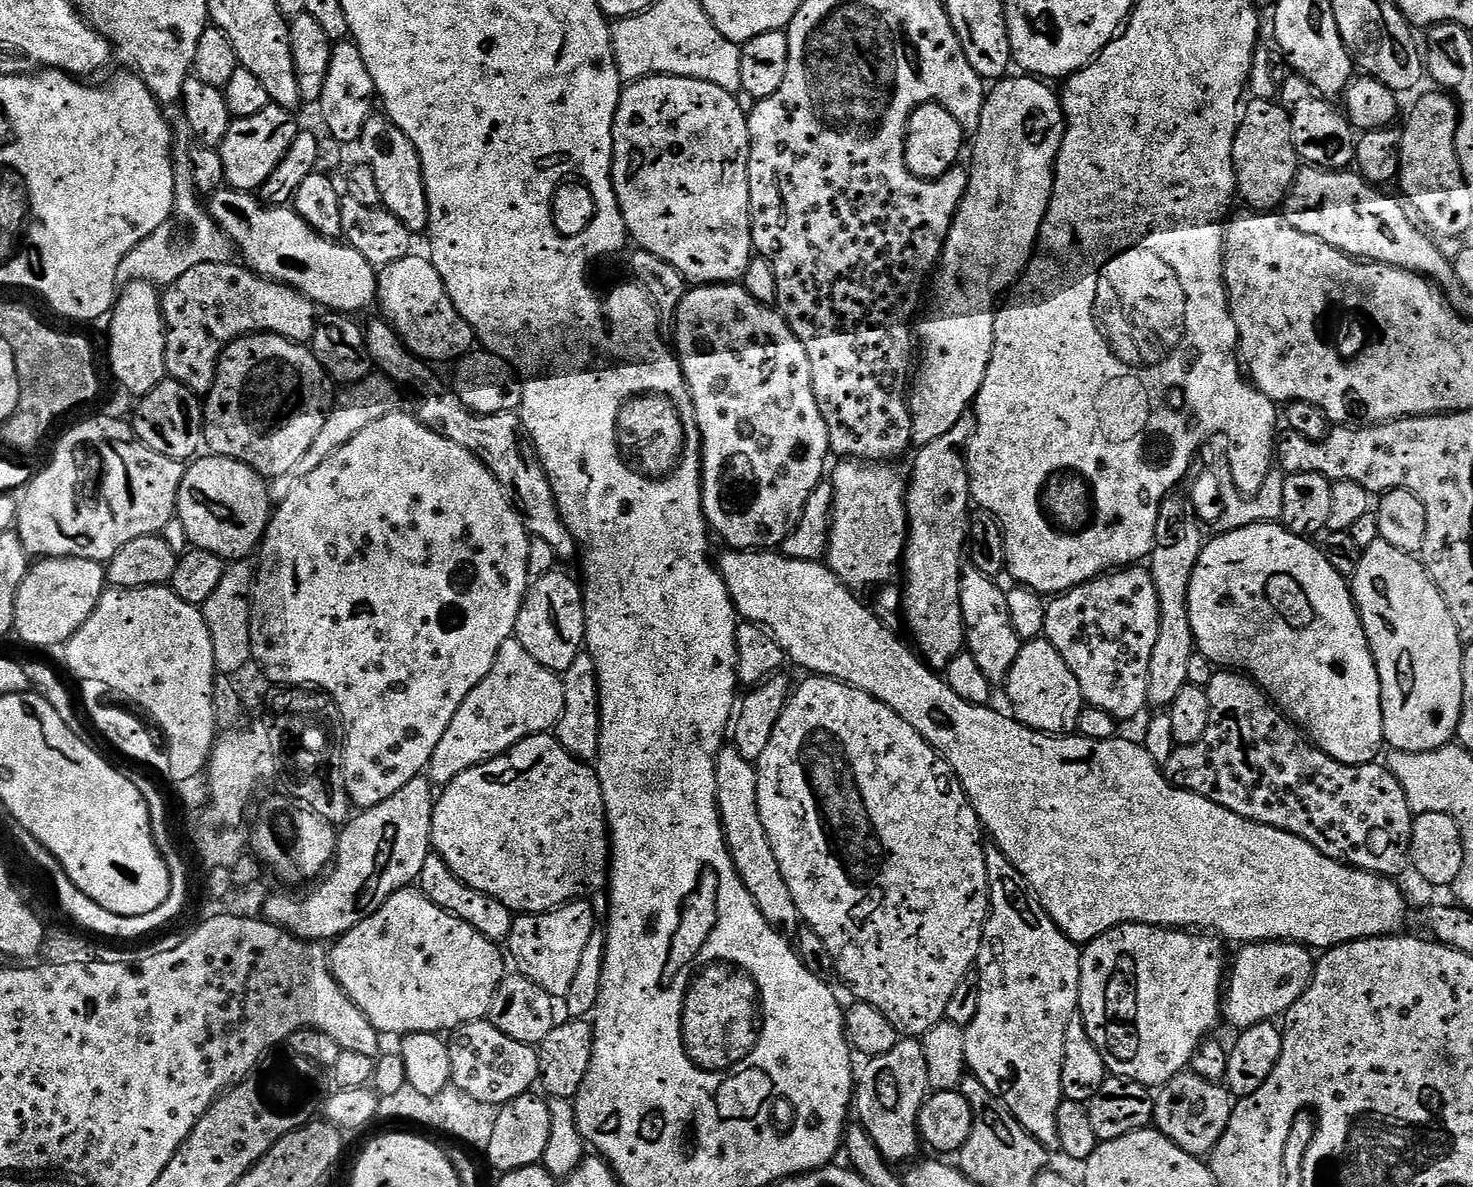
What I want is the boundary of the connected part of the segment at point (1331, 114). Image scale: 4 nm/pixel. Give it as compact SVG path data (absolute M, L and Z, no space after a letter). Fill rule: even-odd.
M1288 74L1279 85L1278 100L1292 118L1292 141L1297 157L1305 165L1326 168L1329 172L1343 172L1356 164L1357 129L1352 127L1347 115L1335 108L1331 99L1316 91L1306 78Z

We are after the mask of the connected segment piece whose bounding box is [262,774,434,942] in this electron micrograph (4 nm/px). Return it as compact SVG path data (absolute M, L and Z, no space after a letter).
M421 774L415 776L410 782L406 782L406 786L402 786L402 790L398 790L398 794L386 798L386 802L378 802L378 806L363 809L359 814L353 815L348 823L339 829L334 863L331 865L327 875L315 885L317 888L305 900L300 896L291 896L288 892L274 893L264 904L264 912L262 912L263 919L267 920L270 924L276 924L286 932L292 933L293 936L299 936L301 940L309 942L335 942L349 932L351 928L358 926L358 922L362 922L367 916L379 910L398 890L415 885L420 879L422 862L426 862L426 858L430 855L430 849L432 848L432 809L434 807L434 792L432 796L432 791L434 791L434 785L431 779L427 775Z

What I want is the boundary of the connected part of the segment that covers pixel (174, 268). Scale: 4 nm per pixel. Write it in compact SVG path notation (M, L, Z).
M178 112L176 116L173 115L170 123L173 131L172 165L174 166L175 194L173 211L175 219L188 224L190 232L188 238L175 242L170 229L162 227L148 238L143 239L123 259L122 265L119 267L117 279L124 284L140 280L165 288L186 274L187 270L192 270L194 266L231 264L236 258L235 244L218 226L207 207L205 205L203 207L201 204L203 201L197 190L194 166L190 161L190 154L196 142L190 122L187 121L183 112Z

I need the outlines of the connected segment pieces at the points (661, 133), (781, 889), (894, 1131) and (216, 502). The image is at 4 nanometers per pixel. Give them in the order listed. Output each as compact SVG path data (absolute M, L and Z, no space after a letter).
M646 76L633 80L621 91L618 110L612 127L612 185L622 210L629 237L636 240L635 247L656 255L681 273L689 285L734 284L743 281L746 270L754 258L752 247L752 203L750 202L750 154L752 139L748 129L746 108L736 101L737 97L721 86L710 82L676 76Z
M724 754L717 759L716 805L720 807L720 824L724 827L724 841L728 844L728 853L732 855L736 872L742 878L746 890L750 890L758 910L762 910L766 922L770 922L772 929L779 932L781 936L788 938L799 933L802 927L800 911L798 906L794 906L794 898L790 898L790 886L786 886L786 878L782 878L778 858L774 858L774 850L768 841L768 832L762 826L758 814L758 790L756 789L756 769L753 761L735 754L729 754L729 756Z
M902 1038L894 1050L867 1061L864 1073L859 1073L854 1088L854 1112L860 1115L859 1123L868 1132L874 1144L892 1166L903 1160L917 1159L916 1151L922 1148L920 1139L920 1111L930 1089L927 1078L926 1054L921 1041Z
M204 454L193 459L185 469L176 516L182 526L186 526L192 548L201 548L218 554L226 562L235 562L251 557L251 552L253 555L259 549L274 511L271 495L269 481L250 466L234 458Z

